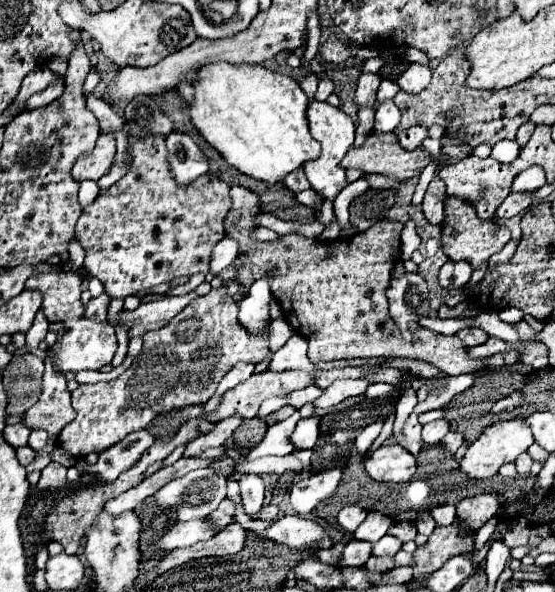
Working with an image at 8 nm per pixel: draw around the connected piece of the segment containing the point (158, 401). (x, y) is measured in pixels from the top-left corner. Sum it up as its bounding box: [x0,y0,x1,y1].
[58,287,270,459]

